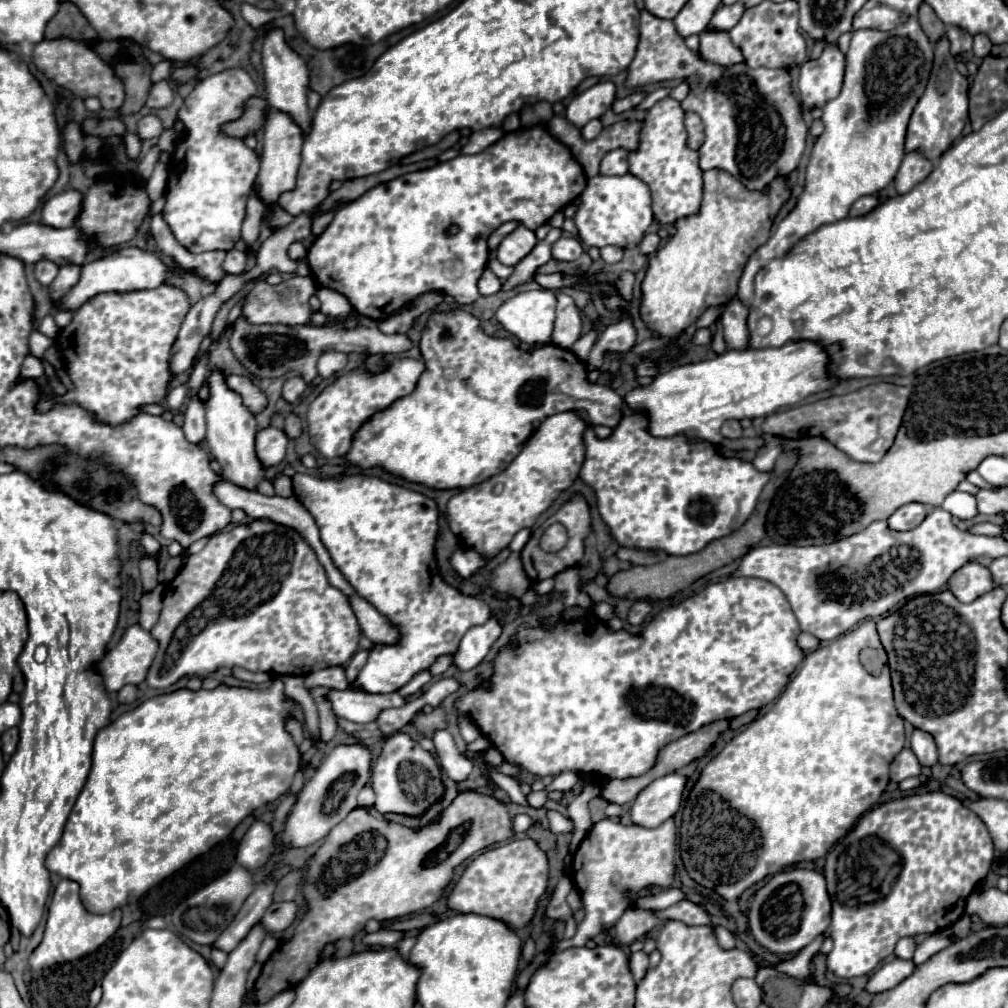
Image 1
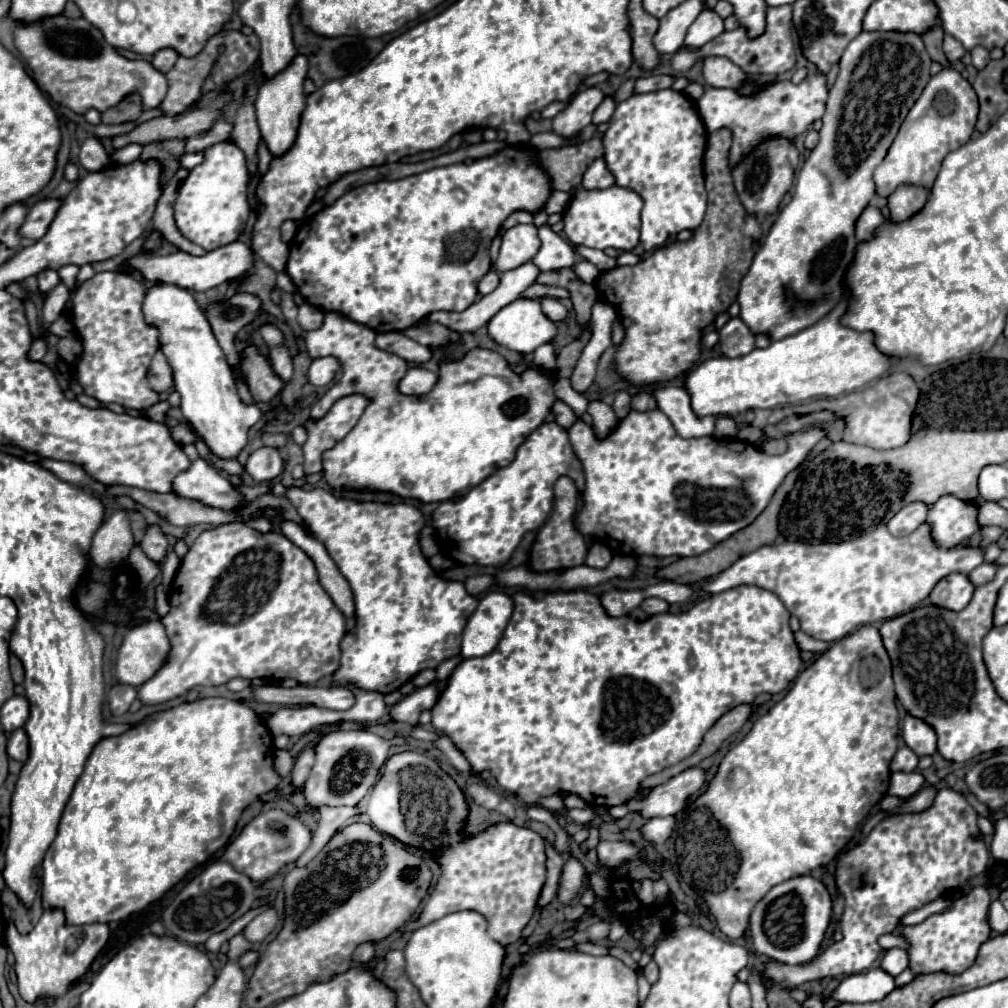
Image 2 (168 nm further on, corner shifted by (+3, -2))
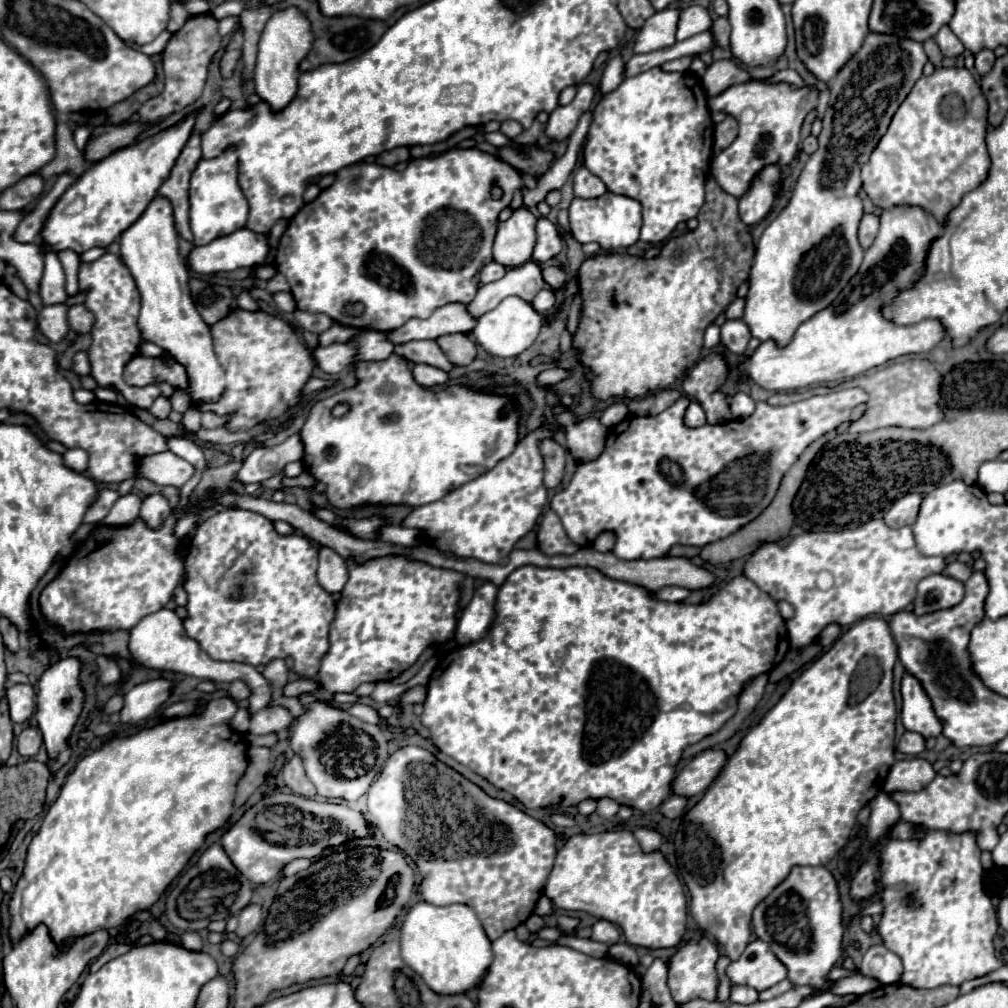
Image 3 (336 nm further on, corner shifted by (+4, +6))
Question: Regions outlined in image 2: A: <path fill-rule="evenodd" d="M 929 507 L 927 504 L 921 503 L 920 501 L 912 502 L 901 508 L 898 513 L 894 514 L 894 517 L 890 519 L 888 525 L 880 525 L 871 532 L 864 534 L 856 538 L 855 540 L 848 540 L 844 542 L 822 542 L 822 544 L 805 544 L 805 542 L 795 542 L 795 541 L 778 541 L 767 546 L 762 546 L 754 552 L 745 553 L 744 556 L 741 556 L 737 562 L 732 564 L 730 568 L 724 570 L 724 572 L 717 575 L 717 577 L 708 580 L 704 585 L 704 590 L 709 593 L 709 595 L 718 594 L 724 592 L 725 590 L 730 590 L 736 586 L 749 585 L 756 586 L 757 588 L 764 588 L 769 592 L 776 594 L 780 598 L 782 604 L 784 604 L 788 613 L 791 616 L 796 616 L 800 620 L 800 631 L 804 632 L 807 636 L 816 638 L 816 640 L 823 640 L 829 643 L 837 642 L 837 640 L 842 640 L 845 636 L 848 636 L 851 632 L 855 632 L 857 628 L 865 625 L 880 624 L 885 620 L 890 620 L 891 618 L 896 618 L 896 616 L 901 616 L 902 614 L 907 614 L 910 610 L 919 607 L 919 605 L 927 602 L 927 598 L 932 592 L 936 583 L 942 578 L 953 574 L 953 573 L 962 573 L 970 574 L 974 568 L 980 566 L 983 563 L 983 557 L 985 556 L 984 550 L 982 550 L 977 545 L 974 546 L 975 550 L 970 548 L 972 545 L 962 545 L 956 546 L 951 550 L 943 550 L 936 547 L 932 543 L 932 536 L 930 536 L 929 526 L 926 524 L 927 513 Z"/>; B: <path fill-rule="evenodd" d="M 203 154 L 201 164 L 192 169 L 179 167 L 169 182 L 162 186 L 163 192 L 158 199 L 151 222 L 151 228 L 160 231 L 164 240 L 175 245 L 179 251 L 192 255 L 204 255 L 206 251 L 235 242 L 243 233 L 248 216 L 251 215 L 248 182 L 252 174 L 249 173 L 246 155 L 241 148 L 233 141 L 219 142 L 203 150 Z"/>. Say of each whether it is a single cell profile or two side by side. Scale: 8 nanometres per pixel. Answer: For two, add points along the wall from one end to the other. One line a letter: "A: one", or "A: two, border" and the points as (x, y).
A: two, border (924, 523), (921, 523), (909, 533), (898, 536), (892, 534), (887, 529), (887, 525)
B: two, border (189, 169), (175, 197), (173, 218), (177, 228), (186, 237), (206, 250)

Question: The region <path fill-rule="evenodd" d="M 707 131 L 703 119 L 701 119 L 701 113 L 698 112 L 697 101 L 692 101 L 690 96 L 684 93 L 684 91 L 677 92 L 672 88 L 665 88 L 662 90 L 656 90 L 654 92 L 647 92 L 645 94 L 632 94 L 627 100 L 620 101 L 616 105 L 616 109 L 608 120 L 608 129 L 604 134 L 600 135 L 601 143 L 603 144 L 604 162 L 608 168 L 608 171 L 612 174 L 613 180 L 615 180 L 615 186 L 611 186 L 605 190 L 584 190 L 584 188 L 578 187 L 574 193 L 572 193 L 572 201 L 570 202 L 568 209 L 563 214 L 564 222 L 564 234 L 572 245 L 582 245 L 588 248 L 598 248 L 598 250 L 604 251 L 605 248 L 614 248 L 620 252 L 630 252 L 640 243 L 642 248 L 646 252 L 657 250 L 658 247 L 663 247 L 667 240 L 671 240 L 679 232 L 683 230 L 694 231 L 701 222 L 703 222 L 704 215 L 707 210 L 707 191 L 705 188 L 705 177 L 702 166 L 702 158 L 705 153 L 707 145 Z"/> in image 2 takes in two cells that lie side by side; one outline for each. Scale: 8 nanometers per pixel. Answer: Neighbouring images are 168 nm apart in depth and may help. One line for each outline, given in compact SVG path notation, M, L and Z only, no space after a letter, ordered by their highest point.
M665 88L645 94L634 93L627 100L620 101L619 104L616 105L612 117L608 120L608 129L604 134L600 135L601 143L603 144L603 155L601 158L604 159L608 171L612 174L616 187L628 188L636 192L643 201L639 243L646 252L657 250L658 247L663 247L667 240L671 240L683 230L694 231L700 226L701 222L703 222L707 210L707 191L705 188L705 177L702 173L702 158L707 145L707 134L709 134L709 131L707 131L703 119L701 119L701 113L698 112L697 101L692 101L690 96L685 94L684 91L677 92L672 88Z
M616 185L605 190L592 191L578 187L571 199L563 214L563 231L572 245L602 251L610 247L620 252L630 252L639 244L643 201L636 192Z

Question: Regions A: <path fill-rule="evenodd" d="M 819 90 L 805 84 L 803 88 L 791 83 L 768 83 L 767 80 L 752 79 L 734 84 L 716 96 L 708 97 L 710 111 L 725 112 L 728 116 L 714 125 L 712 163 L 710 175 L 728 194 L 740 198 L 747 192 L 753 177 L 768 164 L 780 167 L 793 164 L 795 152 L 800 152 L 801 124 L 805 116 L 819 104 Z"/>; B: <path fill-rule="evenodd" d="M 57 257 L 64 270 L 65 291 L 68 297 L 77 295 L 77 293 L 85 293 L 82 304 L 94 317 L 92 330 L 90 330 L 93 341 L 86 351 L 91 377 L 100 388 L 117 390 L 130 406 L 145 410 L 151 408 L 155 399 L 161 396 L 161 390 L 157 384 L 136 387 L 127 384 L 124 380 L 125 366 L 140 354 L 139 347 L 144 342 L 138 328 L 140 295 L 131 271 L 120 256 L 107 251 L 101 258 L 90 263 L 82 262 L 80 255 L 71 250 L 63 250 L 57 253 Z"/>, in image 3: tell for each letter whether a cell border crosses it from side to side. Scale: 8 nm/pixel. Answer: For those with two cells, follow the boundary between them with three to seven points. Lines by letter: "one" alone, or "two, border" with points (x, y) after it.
A: two, border (728, 115), (732, 115), (736, 119), (736, 136), (713, 158)
B: two, border (82, 262), (79, 265), (77, 275), (78, 292)

